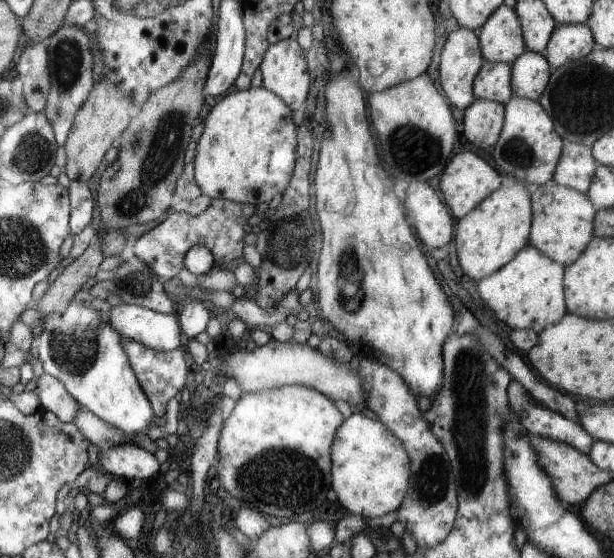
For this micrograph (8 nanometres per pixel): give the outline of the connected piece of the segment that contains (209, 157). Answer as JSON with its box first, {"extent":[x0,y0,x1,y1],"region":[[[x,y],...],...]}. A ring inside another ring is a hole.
{"extent":[194,86,298,207],"region":[[[263,86],[233,91],[211,109],[203,122],[205,129],[197,142],[194,159],[195,181],[203,195],[212,200],[217,198],[261,207],[280,197],[294,176],[295,147],[298,147],[295,121],[290,106],[283,98]]]}

